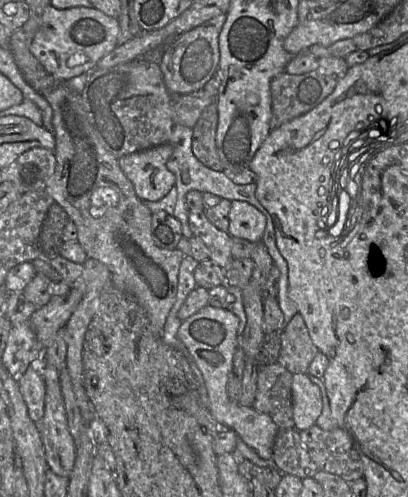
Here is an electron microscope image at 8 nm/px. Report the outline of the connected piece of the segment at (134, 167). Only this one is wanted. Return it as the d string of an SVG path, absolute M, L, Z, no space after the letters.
M166 142L118 159L120 168L142 201L161 200L175 185L176 177L166 166L172 153L173 146Z

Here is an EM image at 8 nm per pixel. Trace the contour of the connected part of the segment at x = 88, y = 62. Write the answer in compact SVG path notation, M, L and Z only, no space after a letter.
M48 5L30 50L45 69L60 81L67 81L85 72L92 72L97 62L117 45L118 19L94 7L57 9Z

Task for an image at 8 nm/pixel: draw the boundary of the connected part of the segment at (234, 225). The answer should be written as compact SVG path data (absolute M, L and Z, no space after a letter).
M234 200L229 212L228 233L251 243L262 241L266 228L265 216L248 202Z

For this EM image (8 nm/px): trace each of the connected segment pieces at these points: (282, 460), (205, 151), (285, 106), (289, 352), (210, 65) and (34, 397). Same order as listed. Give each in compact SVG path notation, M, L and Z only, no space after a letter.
M279 429L275 442L273 460L282 474L291 474L300 479L313 477L318 467L301 441L298 430Z
M215 101L205 108L193 127L192 152L205 166L215 171L224 172L225 168L216 147L217 126L218 107Z
M328 56L318 58L317 68L300 75L282 72L270 82L272 100L271 130L309 112L318 106L335 89L337 83L346 75L349 66L344 58Z
M297 313L282 332L278 363L292 374L308 373L308 368L318 352L302 315Z
M226 14L211 18L171 40L165 46L160 69L167 89L176 94L188 94L202 90L204 85L216 73L219 61L219 34L226 21Z
M29 366L19 380L19 387L29 417L33 422L39 422L45 411L46 385L43 375Z

